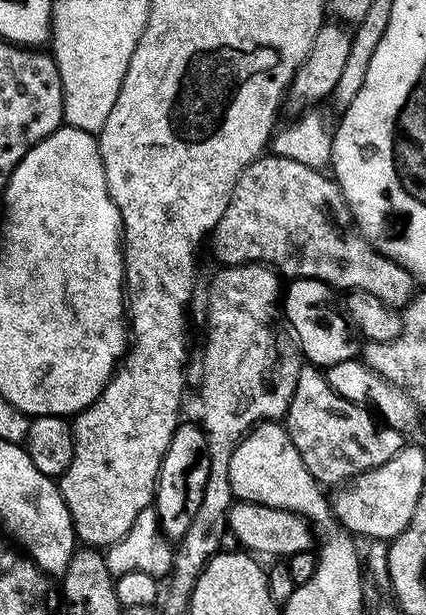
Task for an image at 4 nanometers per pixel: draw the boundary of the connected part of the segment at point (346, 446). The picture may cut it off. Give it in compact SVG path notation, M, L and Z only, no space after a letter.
M318 367L302 369L284 424L292 443L296 443L296 451L300 451L300 459L304 459L304 467L308 467L308 471L323 487L341 487L353 477L359 477L362 473L388 463L388 459L395 457L404 444L402 432L394 430L379 420L365 404L349 401L338 394L331 387L325 372Z

